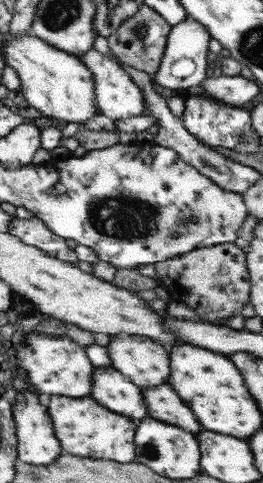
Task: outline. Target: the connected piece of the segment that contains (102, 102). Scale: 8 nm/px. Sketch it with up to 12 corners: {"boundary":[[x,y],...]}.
{"boundary":[[94,49],[78,57],[93,73],[100,114],[149,114],[142,88]]}

